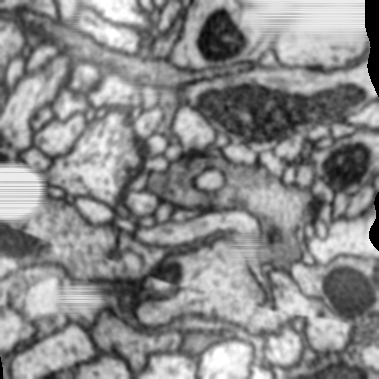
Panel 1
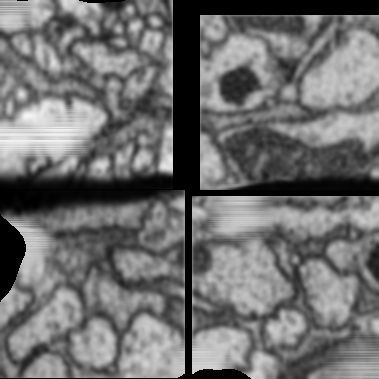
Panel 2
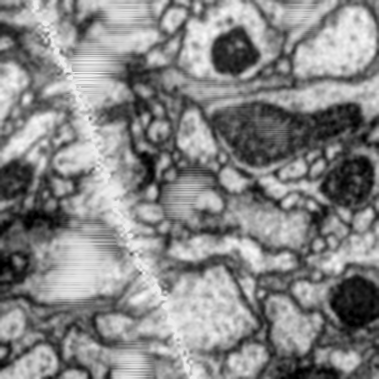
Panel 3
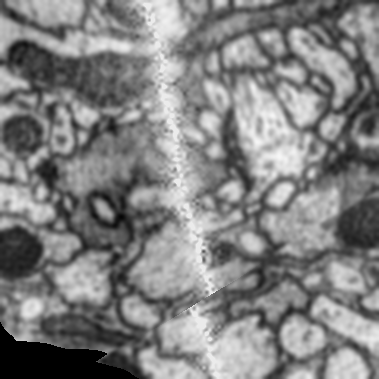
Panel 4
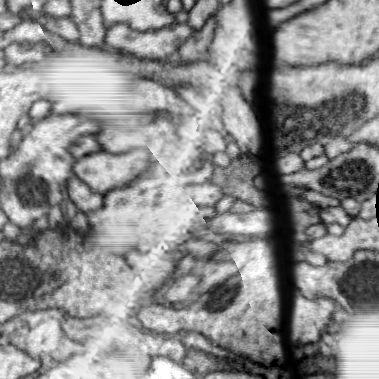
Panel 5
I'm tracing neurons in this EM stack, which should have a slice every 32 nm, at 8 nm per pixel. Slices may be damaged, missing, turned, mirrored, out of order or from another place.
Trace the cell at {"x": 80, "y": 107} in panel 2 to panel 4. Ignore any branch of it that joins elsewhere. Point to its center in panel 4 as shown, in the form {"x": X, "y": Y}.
{"x": 247, "y": 51}

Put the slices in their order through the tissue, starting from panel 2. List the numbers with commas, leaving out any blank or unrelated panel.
2, 3, 5, 1, 4

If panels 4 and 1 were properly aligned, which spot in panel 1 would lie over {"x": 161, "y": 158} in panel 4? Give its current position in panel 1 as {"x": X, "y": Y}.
{"x": 218, "y": 191}

